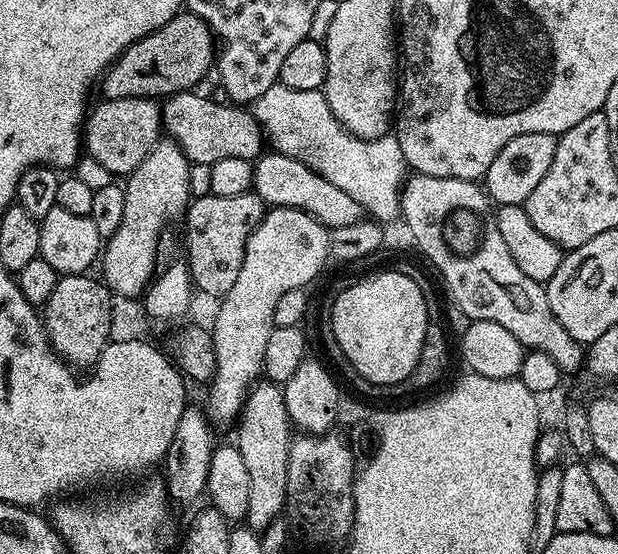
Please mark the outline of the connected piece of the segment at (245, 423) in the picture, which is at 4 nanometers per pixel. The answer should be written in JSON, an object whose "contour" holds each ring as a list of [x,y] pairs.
{"contour":[[[257,381],[248,391],[248,399],[239,412],[235,426],[234,445],[238,452],[242,452],[242,460],[246,463],[250,479],[250,504],[246,504],[246,516],[243,521],[250,529],[259,532],[266,528],[266,524],[270,524],[270,520],[281,517],[288,505],[286,468],[294,427],[286,412],[283,389],[274,382]]]}

